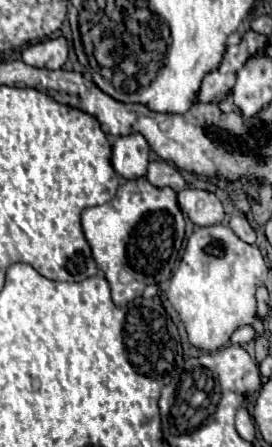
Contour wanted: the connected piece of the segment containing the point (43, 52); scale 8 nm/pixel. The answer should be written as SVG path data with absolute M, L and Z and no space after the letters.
M57 37L31 45L21 53L21 61L31 67L61 69L63 63L67 61L67 41L63 37Z

